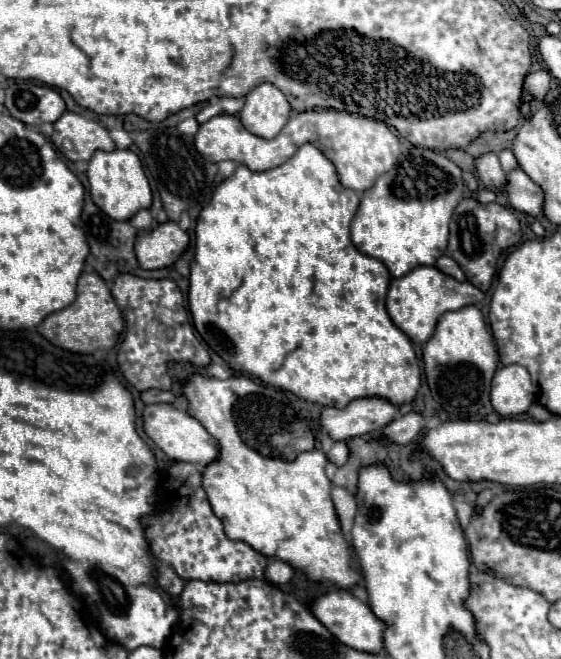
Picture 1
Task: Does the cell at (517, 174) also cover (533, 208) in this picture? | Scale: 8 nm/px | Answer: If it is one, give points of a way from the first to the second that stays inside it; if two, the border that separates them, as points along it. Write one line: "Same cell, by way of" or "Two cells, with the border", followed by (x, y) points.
Same cell, by way of (517, 192)

